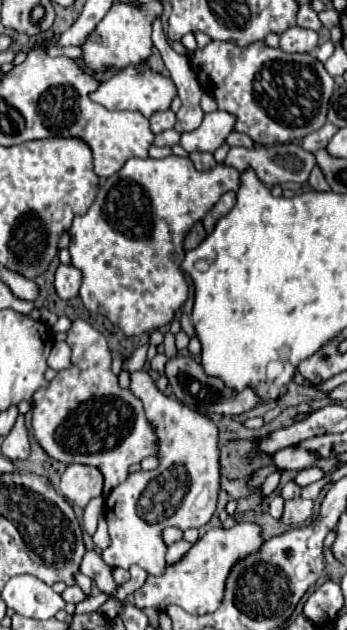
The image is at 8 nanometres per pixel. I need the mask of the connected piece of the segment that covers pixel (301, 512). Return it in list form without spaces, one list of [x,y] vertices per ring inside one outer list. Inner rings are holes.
[[[293,498],[293,500],[285,502],[281,522],[285,522],[285,524],[301,524],[311,516],[311,512],[313,512],[313,500]]]

